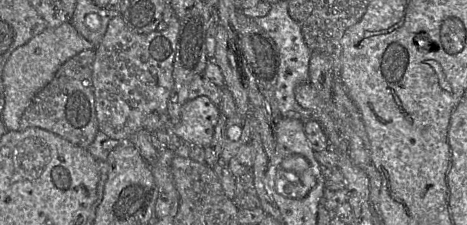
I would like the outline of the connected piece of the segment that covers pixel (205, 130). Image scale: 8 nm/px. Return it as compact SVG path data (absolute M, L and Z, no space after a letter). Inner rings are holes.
M198 96L184 104L179 122L172 128L173 133L184 143L206 147L213 138L220 117L219 107L206 96Z

